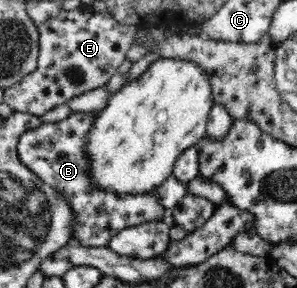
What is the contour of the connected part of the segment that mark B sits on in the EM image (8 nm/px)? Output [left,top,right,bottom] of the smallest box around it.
[17,111,164,246]

